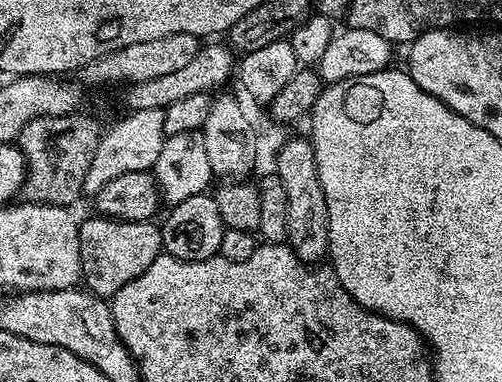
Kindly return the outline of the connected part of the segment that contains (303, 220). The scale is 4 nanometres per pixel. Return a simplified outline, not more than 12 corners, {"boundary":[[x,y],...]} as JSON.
{"boundary":[[312,140],[277,153],[287,244],[311,267],[329,256],[329,220]]}

